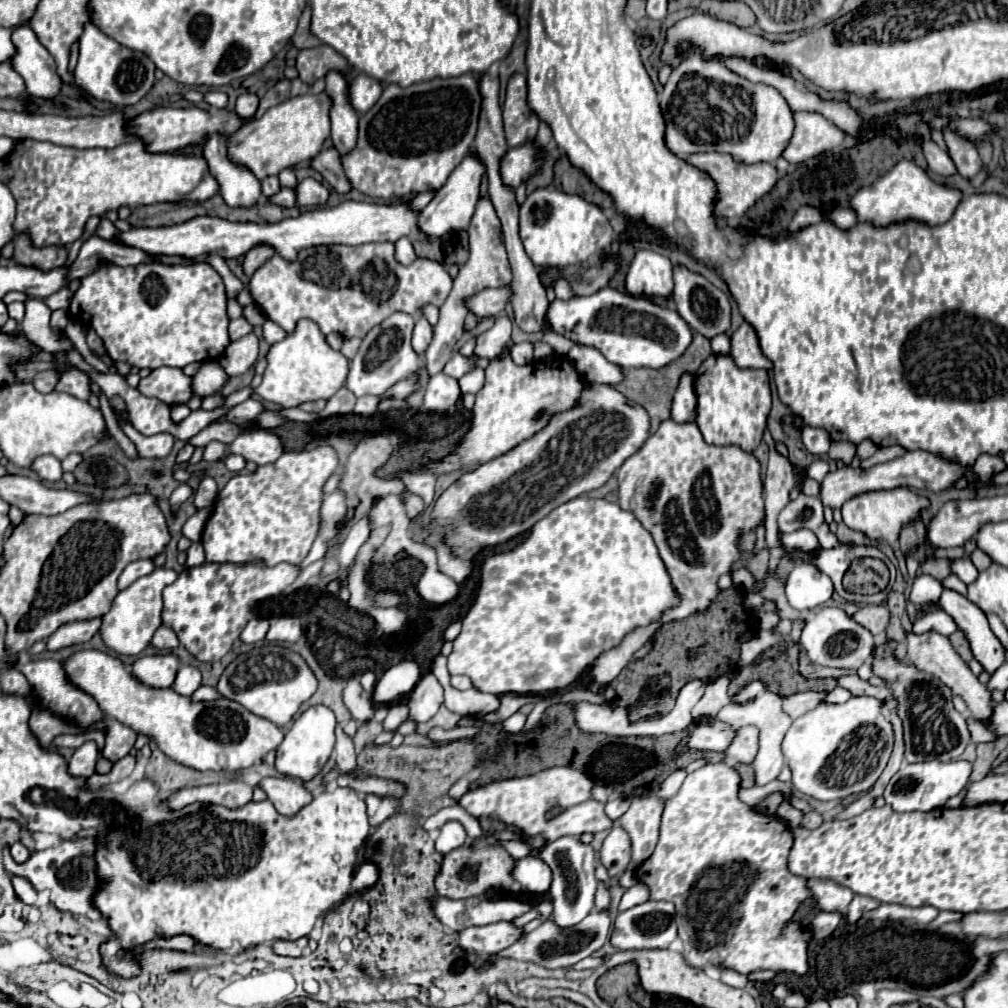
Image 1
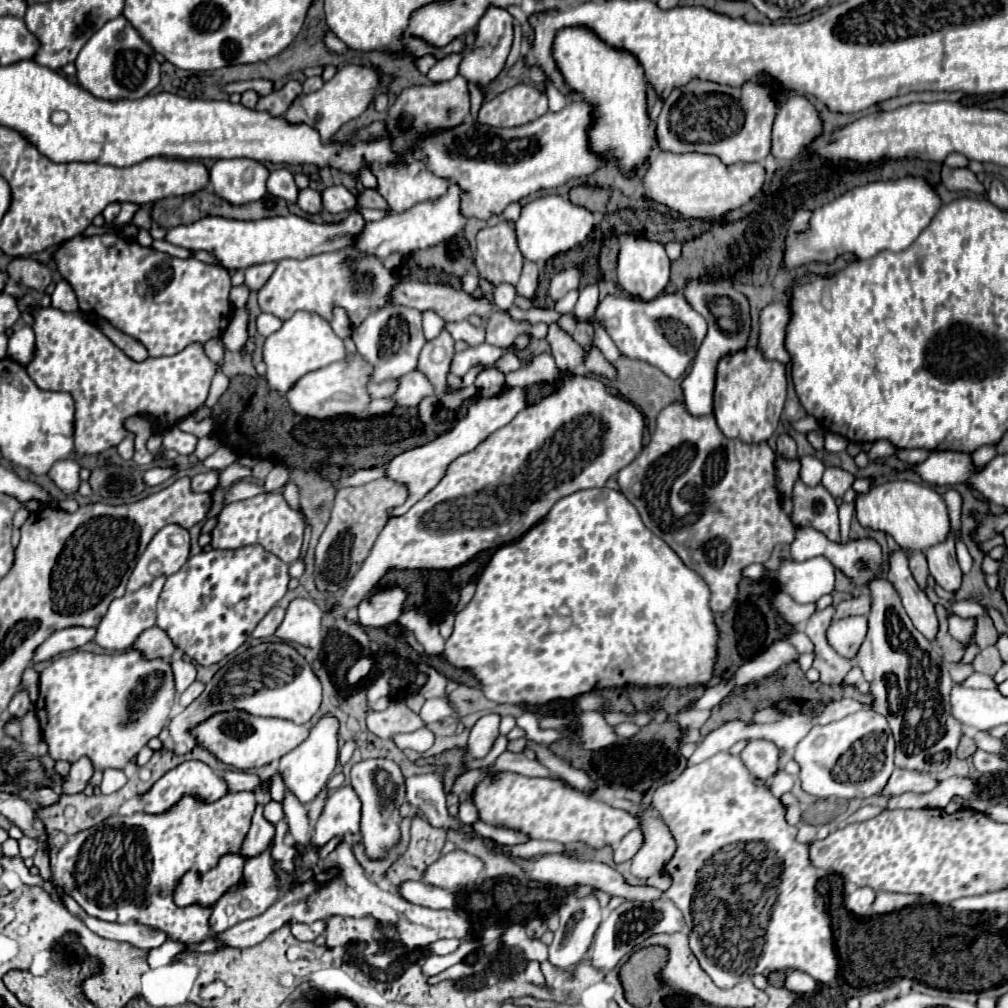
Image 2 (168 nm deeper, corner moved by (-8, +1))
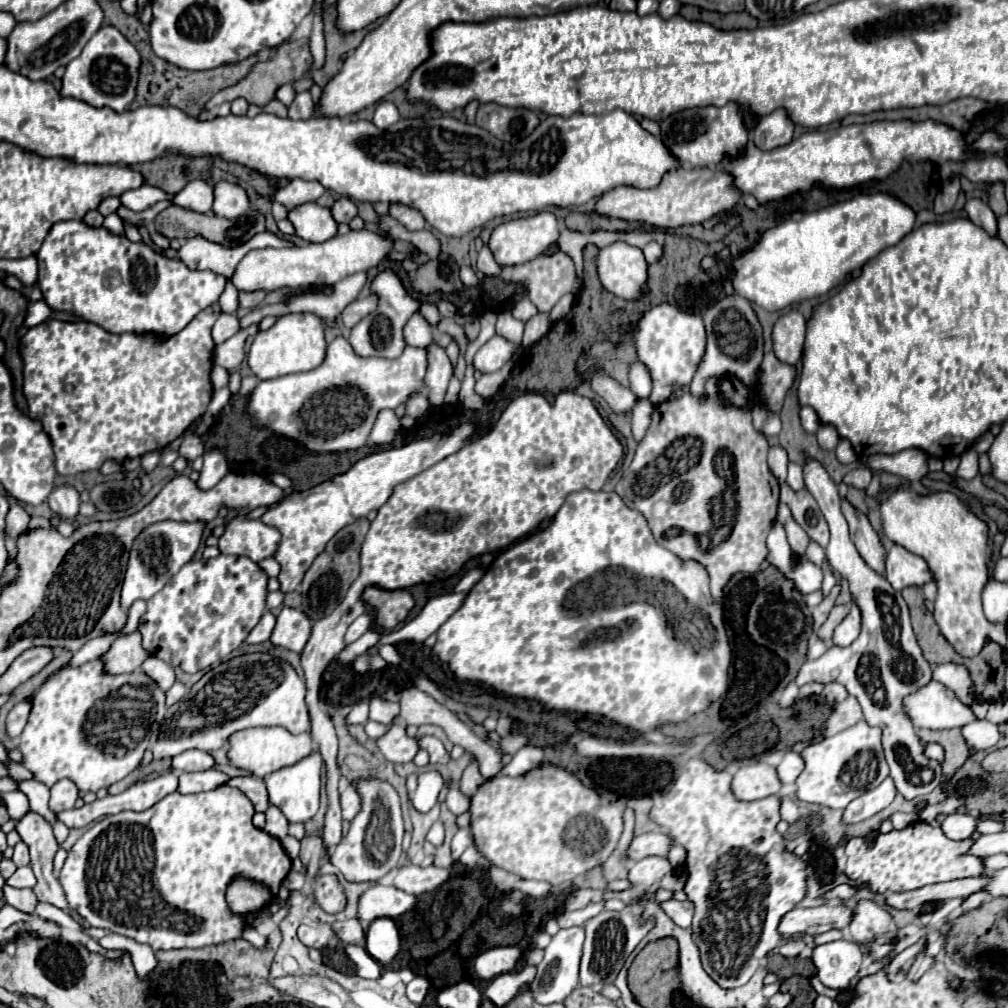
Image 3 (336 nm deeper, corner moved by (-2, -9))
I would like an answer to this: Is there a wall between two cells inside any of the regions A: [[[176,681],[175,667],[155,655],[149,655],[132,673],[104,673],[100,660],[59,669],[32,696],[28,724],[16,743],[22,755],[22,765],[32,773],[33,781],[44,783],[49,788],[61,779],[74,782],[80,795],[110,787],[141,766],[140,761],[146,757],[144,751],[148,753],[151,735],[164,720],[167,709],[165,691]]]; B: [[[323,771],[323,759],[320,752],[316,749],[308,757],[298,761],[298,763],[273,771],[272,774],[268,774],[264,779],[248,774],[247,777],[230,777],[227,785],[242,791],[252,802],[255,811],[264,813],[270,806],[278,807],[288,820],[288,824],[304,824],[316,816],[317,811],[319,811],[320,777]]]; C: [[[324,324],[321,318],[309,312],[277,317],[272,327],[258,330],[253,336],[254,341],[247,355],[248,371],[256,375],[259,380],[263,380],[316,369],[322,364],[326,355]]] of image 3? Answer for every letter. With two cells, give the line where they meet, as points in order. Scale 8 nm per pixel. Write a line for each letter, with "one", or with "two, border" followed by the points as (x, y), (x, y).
A: two, border (138, 668), (151, 679), (164, 692)
B: two, border (264, 779), (267, 801), (271, 805)
C: one

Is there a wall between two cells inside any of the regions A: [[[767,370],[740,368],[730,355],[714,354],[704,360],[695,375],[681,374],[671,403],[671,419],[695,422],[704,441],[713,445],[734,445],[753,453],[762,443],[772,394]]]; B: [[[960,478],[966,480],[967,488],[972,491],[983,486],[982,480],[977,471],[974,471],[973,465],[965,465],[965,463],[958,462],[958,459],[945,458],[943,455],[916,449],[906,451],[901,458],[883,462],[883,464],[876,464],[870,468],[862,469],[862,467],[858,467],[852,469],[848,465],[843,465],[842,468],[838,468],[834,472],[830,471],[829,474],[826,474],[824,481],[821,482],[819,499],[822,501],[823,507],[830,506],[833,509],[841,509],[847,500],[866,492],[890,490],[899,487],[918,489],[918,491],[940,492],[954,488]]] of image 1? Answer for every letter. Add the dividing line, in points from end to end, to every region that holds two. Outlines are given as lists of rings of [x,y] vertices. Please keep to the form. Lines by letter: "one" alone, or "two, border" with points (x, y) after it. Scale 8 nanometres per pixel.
A: two, border (695, 375), (694, 389), (697, 398), (695, 421)
B: one

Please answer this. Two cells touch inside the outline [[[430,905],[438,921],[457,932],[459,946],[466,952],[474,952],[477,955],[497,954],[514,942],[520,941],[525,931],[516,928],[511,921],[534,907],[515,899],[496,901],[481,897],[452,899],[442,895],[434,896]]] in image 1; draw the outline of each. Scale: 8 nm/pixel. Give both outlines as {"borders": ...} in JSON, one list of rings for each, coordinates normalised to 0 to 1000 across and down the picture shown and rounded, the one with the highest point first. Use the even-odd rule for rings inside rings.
{"borders":[[[[438,888],[431,889],[427,898],[435,914],[452,925],[465,919],[507,915],[530,900],[511,892],[492,894],[477,890],[448,892]]],[[[491,915],[483,919],[465,919],[453,925],[455,938],[473,947],[493,946],[516,934],[521,924],[507,915]]]]}

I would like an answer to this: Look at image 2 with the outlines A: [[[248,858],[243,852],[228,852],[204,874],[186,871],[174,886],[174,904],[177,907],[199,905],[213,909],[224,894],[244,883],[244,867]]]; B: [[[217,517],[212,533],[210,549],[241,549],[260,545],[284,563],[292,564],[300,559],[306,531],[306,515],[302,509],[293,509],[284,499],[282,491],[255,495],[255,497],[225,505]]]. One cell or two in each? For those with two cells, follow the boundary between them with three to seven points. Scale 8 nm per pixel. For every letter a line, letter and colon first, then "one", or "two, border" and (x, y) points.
A: one
B: one

